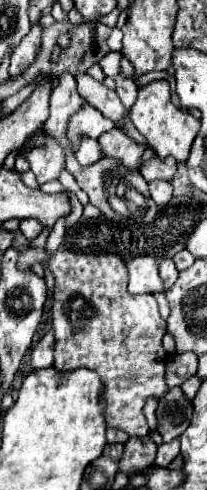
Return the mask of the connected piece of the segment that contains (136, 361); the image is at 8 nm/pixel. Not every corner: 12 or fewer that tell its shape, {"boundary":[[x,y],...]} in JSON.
{"boundary":[[26,247],[54,275],[54,369],[100,375],[104,419],[148,435],[166,321],[112,253]]}

